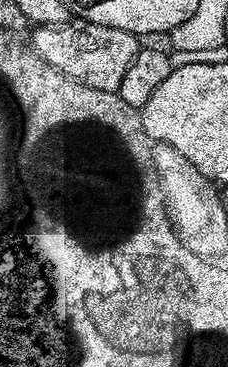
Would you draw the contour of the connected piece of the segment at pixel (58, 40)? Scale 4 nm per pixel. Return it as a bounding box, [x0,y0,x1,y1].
[30,19,142,93]

